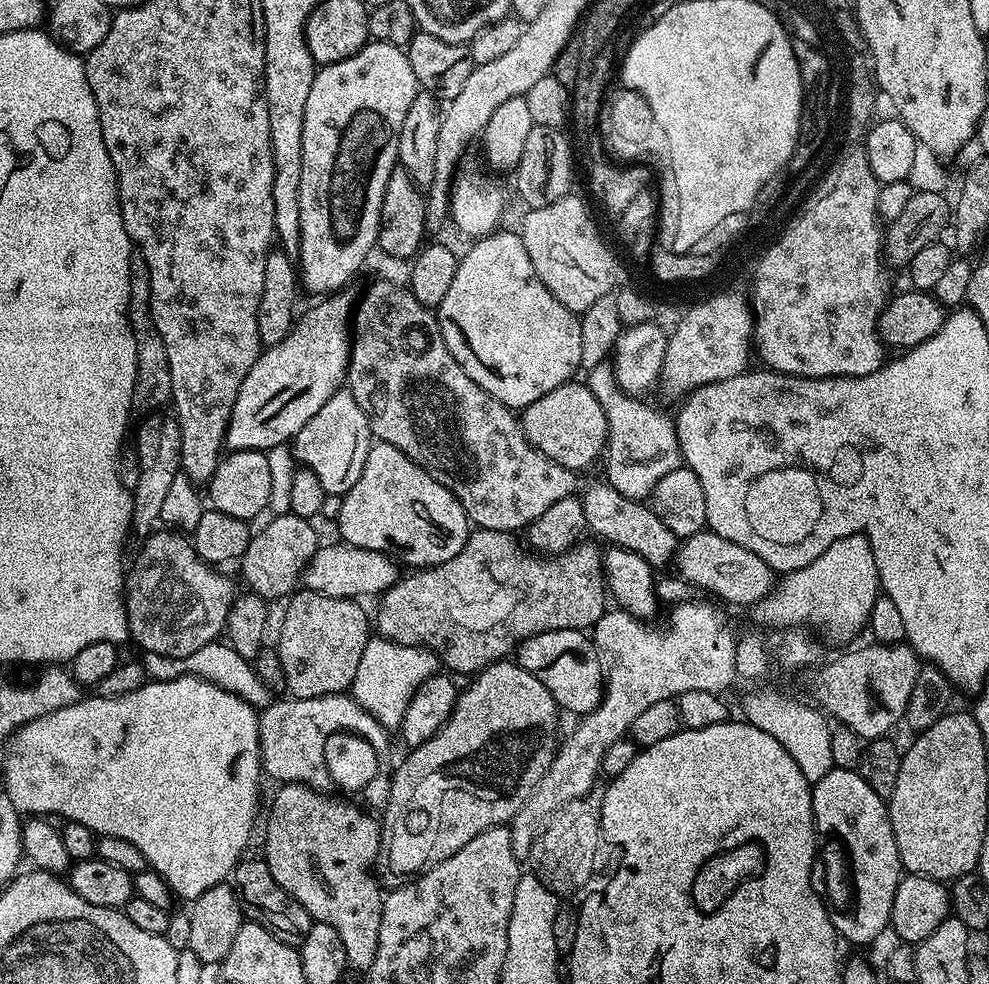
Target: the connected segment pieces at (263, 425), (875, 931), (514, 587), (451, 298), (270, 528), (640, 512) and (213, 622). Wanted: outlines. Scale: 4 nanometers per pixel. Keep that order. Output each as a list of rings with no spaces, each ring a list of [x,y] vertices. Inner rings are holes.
[[[348,290],[323,297],[321,304],[316,304],[304,317],[293,323],[292,329],[282,338],[282,342],[265,347],[260,356],[250,366],[250,374],[242,382],[238,390],[238,398],[234,402],[234,410],[230,414],[228,429],[224,435],[225,445],[231,451],[267,450],[280,445],[287,445],[326,406],[326,402],[334,393],[341,391],[348,375],[348,360],[352,356],[352,333],[350,321],[354,316],[354,296]]]
[[[833,767],[820,781],[812,784],[812,817],[817,833],[833,840],[840,847],[848,864],[836,864],[832,868],[832,900],[840,912],[831,913],[832,927],[841,937],[852,944],[868,944],[885,931],[889,931],[894,910],[894,894],[902,879],[898,842],[894,838],[892,823],[888,817],[885,797],[874,794],[868,783],[860,777],[859,771],[851,768]]]
[[[485,528],[473,531],[468,537],[466,546],[462,546],[460,553],[450,562],[445,564],[436,564],[433,568],[421,568],[413,571],[413,576],[408,574],[401,575],[393,588],[388,589],[379,597],[380,605],[374,612],[374,628],[376,628],[381,637],[386,640],[394,640],[397,644],[414,644],[426,648],[431,648],[436,653],[439,663],[444,664],[449,673],[468,672],[475,674],[484,669],[488,664],[495,664],[497,660],[503,660],[511,657],[520,643],[534,634],[542,634],[546,630],[562,630],[563,628],[579,628],[581,630],[591,629],[597,622],[604,617],[606,605],[604,605],[604,596],[606,600],[606,573],[604,571],[604,558],[601,549],[596,549],[594,545],[581,542],[572,549],[571,552],[562,552],[559,554],[531,554],[524,556],[522,549],[516,545],[517,537],[511,532],[499,532],[498,530],[486,530]]]
[[[497,230],[479,237],[465,256],[459,257],[460,265],[454,274],[454,283],[438,309],[440,333],[444,345],[454,354],[458,366],[482,390],[486,390],[498,402],[513,410],[522,410],[538,398],[550,394],[558,386],[569,383],[575,372],[581,371],[580,316],[572,312],[538,278],[530,254],[522,242],[519,231]]]
[[[292,512],[284,516],[272,516],[269,524],[261,532],[257,531],[248,543],[248,550],[242,557],[247,587],[257,596],[263,596],[269,602],[275,602],[279,596],[288,598],[297,591],[302,573],[310,558],[316,553],[318,541],[312,520],[304,520]]]
[[[607,482],[590,485],[582,493],[582,499],[588,528],[596,531],[602,539],[609,540],[607,542],[609,545],[638,553],[653,568],[671,563],[680,544],[679,537],[676,537],[673,531],[654,514],[647,503],[626,498],[624,494],[614,490],[614,486]]]
[[[175,530],[153,531],[143,541],[137,554],[137,564],[132,572],[127,573],[124,590],[124,609],[128,615],[128,635],[137,640],[145,649],[145,653],[153,656],[172,656],[183,660],[185,656],[194,654],[194,650],[213,643],[216,635],[223,633],[228,627],[228,611],[232,601],[238,595],[238,589],[223,576],[223,571],[209,566],[197,556],[191,539]]]

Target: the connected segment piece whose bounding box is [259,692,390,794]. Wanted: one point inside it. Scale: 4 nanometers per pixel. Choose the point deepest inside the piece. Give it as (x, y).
(293, 733)

